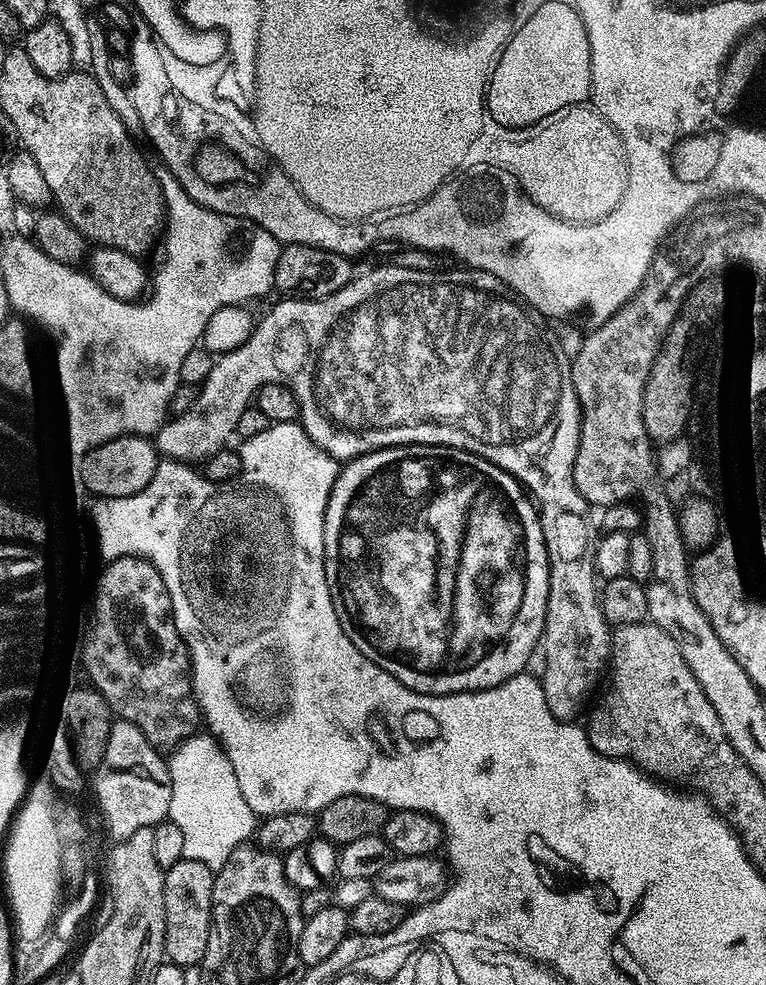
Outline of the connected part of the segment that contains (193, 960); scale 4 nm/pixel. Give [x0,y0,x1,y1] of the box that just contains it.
[164,859,214,968]

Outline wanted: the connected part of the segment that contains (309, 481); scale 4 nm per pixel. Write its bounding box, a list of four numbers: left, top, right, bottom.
[238,422,341,544]

